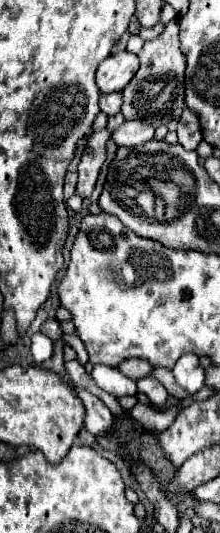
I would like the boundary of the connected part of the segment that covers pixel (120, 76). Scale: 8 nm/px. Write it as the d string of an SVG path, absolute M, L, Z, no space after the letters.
M114 52L100 62L96 70L96 84L102 94L120 92L138 72L138 56L132 52Z

